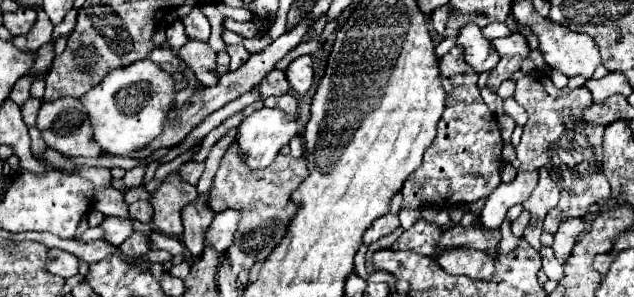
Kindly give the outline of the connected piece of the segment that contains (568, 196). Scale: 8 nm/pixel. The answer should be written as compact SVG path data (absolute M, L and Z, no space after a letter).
M532 72L516 80L514 100L528 112L522 140L516 146L516 154L522 166L518 168L518 174L512 182L502 182L488 196L486 206L480 212L480 220L486 228L500 228L508 208L522 204L532 194L536 188L538 170L546 168L560 188L560 202L554 210L548 212L548 218L544 220L544 230L554 234L562 220L584 216L592 204L598 204L610 196L610 184L604 176L604 170L600 168L604 126L590 126L582 120L582 112L592 104L592 94L586 86L576 90L556 88L552 80L542 72Z

